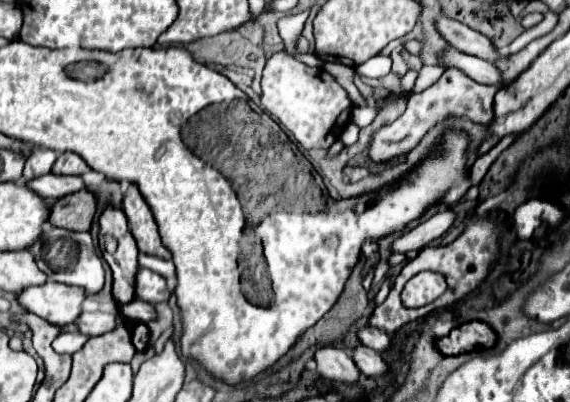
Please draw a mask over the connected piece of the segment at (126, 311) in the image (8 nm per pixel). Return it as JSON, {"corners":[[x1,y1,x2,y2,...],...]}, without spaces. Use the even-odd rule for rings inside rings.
{"corners":[[133,299,125,305,119,305,117,307,117,315,123,317,123,319,131,319,131,321,143,321,147,323,149,319,155,317,155,309,151,303,145,303,141,299]]}

